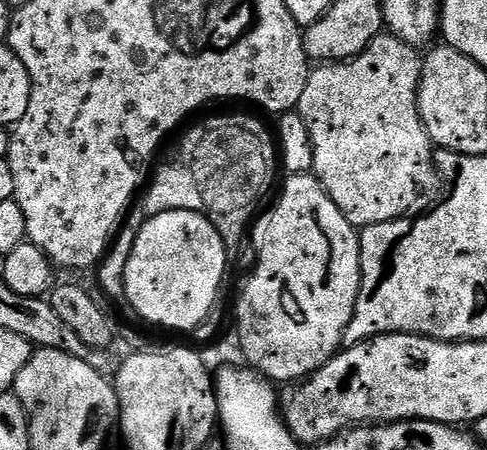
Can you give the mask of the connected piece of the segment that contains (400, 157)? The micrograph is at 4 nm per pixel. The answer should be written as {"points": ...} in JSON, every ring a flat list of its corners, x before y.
{"points":[[378,35,368,47,354,57,351,61,338,61,336,63,321,63,310,72,307,79,307,87,303,87,303,99,299,99,296,112,301,114,303,123,307,123,307,131,311,135,313,144,313,167,315,174,322,187,327,191,327,195,343,211,343,215,354,227,364,227,371,224,387,223,391,220,408,218,412,209,424,210,425,201,429,201,439,190,439,176,434,161,435,146,433,140,427,135,423,119,419,115,417,106,417,92,421,86,421,66,423,57,414,46,405,41,400,41,398,37,392,35]]}

